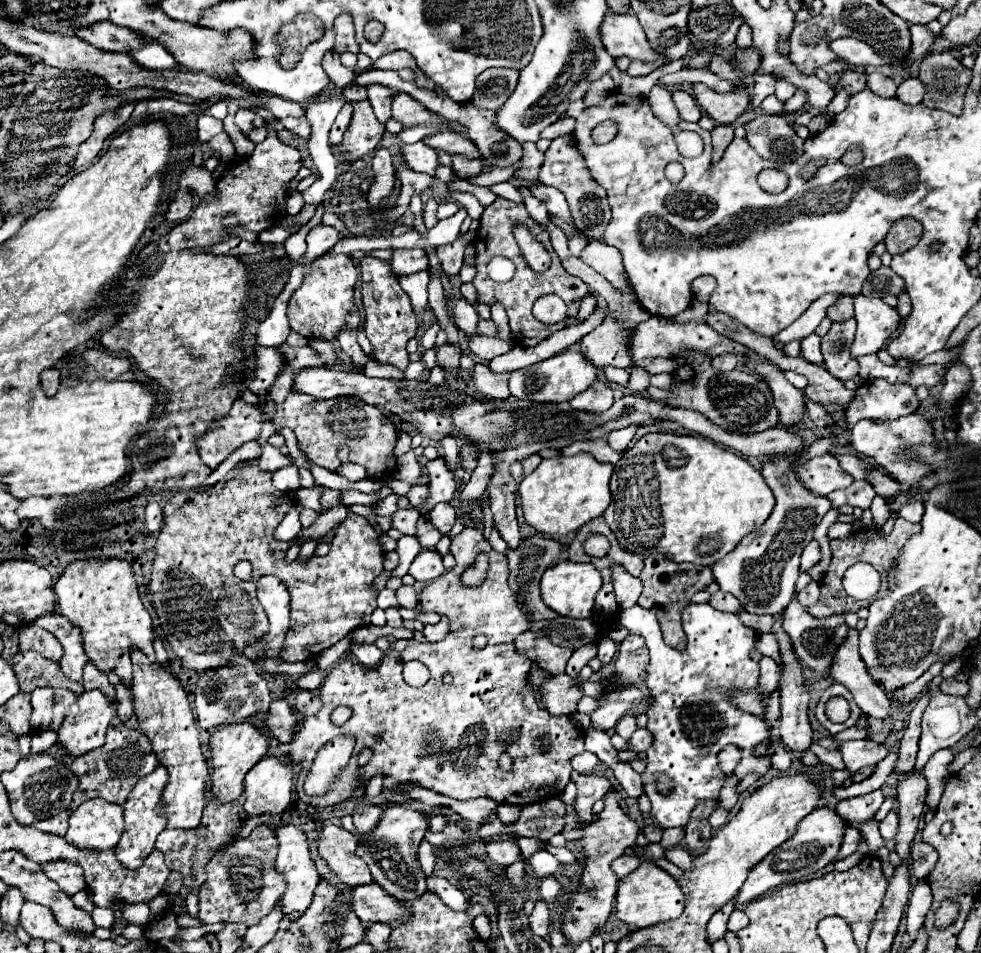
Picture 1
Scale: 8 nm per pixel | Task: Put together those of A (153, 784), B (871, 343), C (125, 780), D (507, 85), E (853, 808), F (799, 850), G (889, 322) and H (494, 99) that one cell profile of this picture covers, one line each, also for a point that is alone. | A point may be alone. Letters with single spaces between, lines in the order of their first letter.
A
B G
C
D H
E
F

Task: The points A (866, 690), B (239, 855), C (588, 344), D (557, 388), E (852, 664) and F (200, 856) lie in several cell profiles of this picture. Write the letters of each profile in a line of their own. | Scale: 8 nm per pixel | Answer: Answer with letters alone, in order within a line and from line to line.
A E
B
C
D
F

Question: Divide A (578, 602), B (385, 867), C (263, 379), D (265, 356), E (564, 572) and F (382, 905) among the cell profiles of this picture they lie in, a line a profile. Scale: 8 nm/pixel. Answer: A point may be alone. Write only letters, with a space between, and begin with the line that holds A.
A E
B
C D
F

